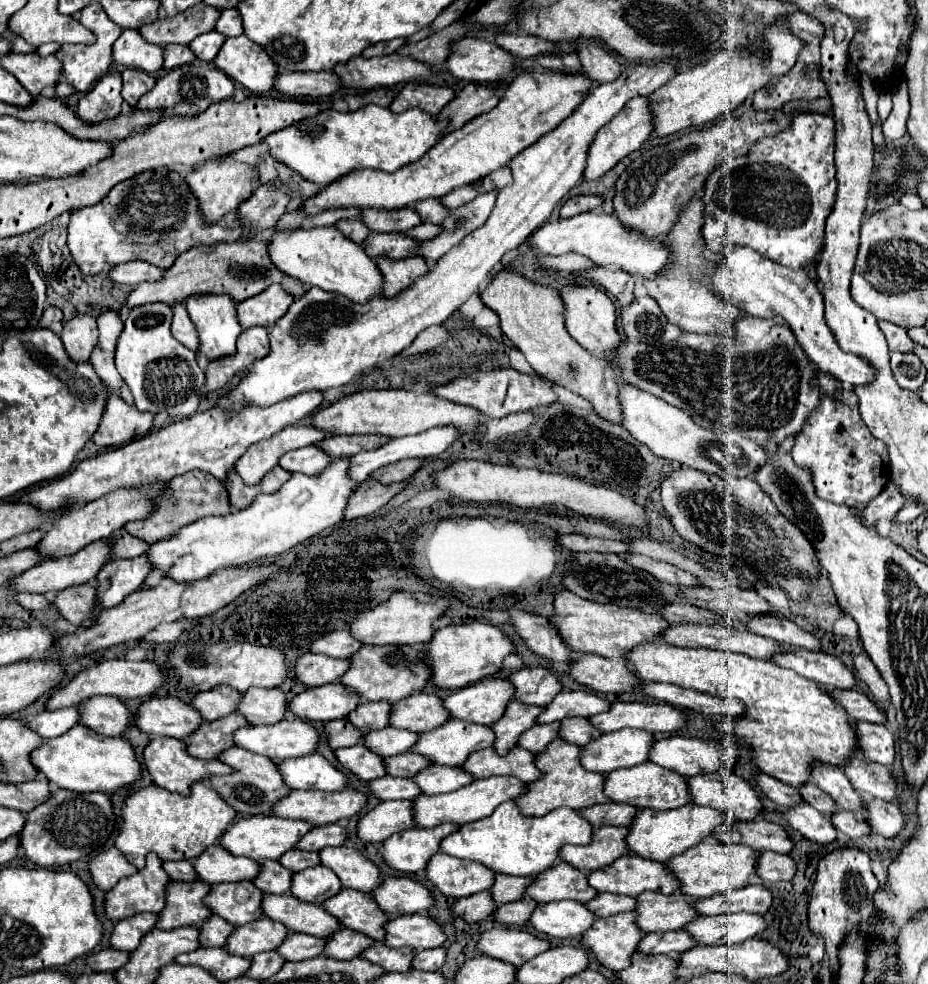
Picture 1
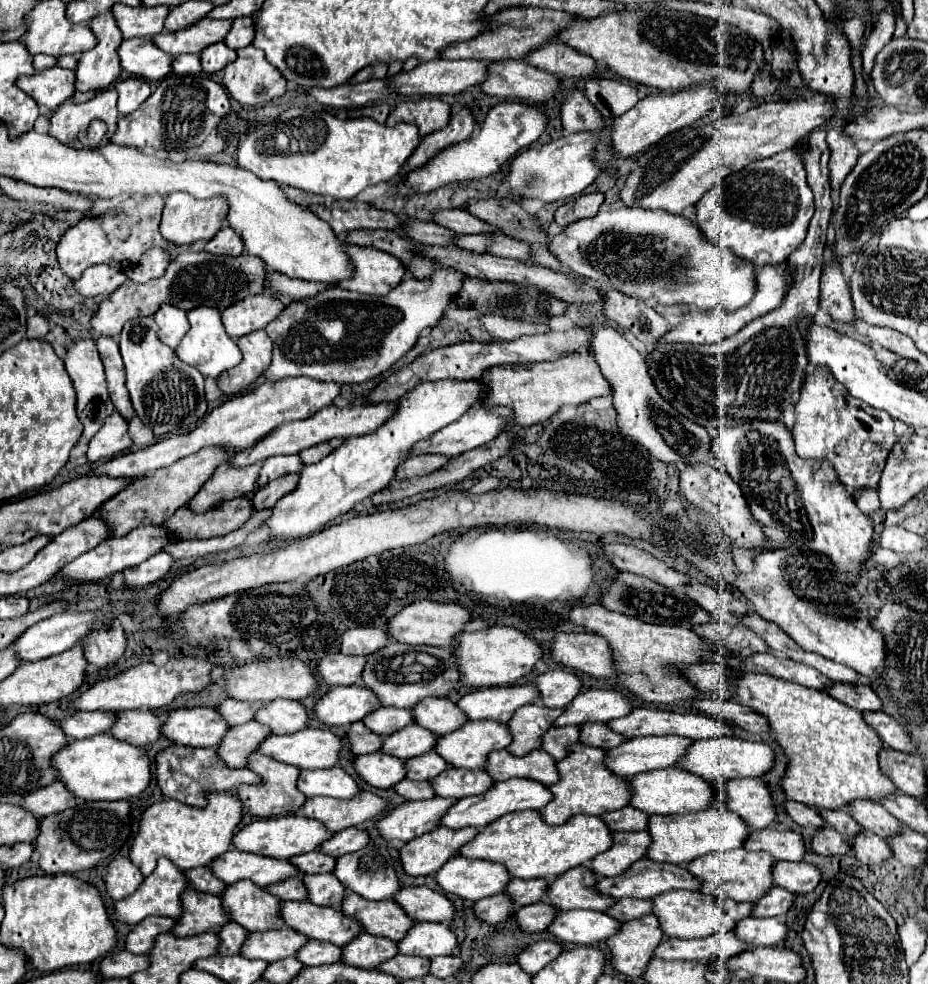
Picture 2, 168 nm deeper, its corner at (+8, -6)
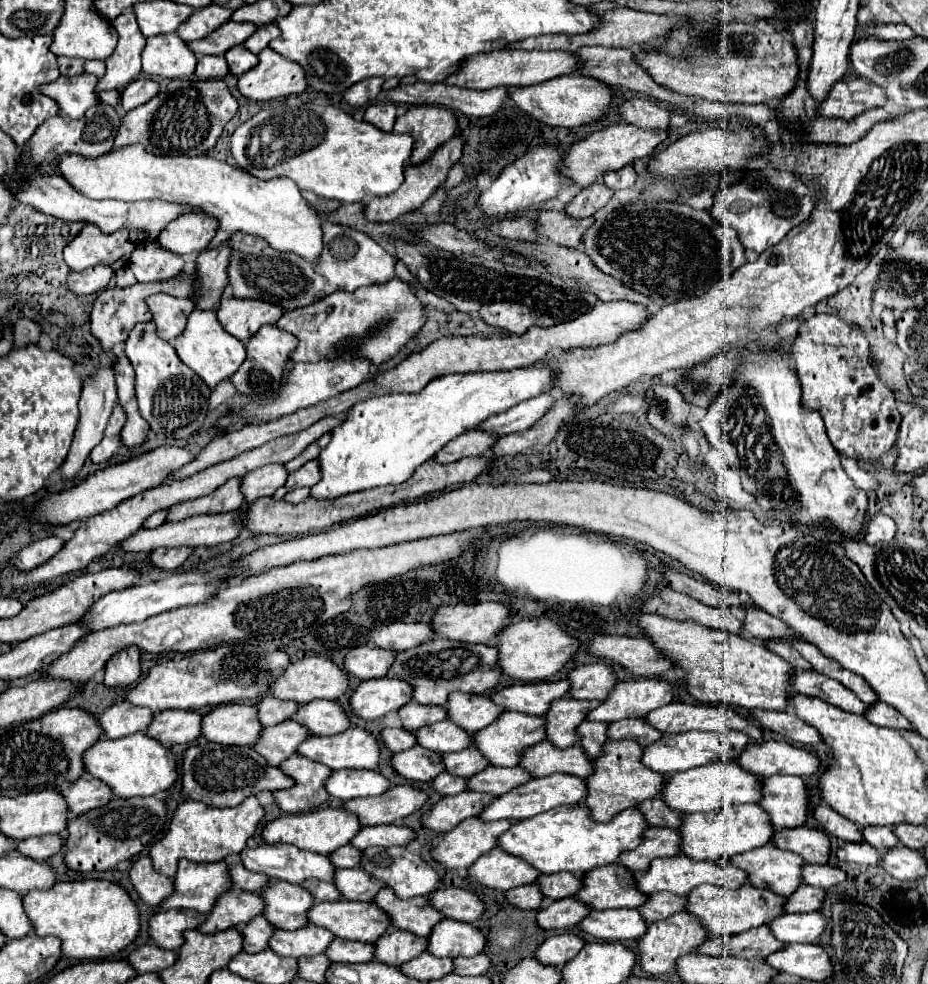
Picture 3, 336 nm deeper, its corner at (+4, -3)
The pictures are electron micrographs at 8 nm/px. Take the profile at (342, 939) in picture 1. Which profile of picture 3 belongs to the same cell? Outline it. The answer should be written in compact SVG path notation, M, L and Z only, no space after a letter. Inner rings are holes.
M394 929L392 933L384 933L382 939L378 939L374 943L374 959L384 963L384 965L392 965L392 967L400 967L402 963L418 957L422 951L426 951L426 939L412 935L408 931L400 931Z

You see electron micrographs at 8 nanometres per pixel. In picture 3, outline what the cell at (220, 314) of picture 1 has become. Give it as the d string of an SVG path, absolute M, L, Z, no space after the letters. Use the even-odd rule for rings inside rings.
M194 309L188 317L188 325L186 331L174 341L174 349L178 353L178 357L182 359L182 363L186 363L190 369L194 369L204 381L206 385L212 389L216 383L232 377L238 367L244 363L246 359L246 347L242 341L238 341L236 337L232 337L218 321L216 311L212 309Z

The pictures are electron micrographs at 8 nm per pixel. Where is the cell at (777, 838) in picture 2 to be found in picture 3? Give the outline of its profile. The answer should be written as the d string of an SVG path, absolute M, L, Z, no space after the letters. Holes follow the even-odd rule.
M810 827L780 829L780 831L774 831L770 843L778 849L786 849L800 855L806 863L820 865L820 863L826 863L830 855L828 835L820 829L810 829Z

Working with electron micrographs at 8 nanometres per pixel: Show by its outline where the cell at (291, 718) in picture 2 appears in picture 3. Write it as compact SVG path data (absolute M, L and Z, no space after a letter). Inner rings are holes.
M314 699L300 705L290 719L306 727L312 735L336 735L350 725L344 709L338 703L326 699Z

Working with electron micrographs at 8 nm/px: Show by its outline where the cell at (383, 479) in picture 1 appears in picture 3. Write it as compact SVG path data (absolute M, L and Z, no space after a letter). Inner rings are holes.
M470 429L464 435L458 435L456 439L452 439L432 459L436 463L454 463L454 461L464 459L464 457L486 455L486 451L490 451L490 443L494 443L494 439L496 439L496 435Z

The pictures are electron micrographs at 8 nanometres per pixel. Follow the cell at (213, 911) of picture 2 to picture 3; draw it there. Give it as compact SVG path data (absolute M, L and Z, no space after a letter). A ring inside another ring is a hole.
M226 891L218 895L218 901L214 903L212 911L206 915L206 921L198 927L200 933L216 933L224 929L240 929L250 919L262 915L262 899L256 893L248 891Z

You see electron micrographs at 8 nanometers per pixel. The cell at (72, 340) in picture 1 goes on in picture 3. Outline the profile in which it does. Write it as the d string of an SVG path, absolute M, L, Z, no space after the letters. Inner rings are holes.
M96 369L92 375L88 375L84 379L82 395L80 395L80 421L78 421L78 427L74 433L70 455L66 457L66 463L62 463L62 467L60 467L64 479L72 479L80 471L80 467L84 465L92 447L100 443L116 401L118 399L116 399L116 385L114 385L114 371L112 369Z

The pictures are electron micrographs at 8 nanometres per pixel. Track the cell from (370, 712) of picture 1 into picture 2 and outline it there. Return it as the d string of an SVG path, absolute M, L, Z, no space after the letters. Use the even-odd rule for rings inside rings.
M380 706L372 714L368 714L362 722L370 730L374 730L376 734L388 736L388 734L394 734L396 730L402 730L402 728L414 724L414 714L410 710L398 710L398 708Z

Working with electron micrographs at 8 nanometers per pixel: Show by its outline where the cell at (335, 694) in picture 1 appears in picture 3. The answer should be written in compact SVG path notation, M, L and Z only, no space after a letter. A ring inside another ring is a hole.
M380 677L362 681L350 697L350 711L364 721L372 721L390 711L398 711L410 701L410 695L412 687L400 679Z

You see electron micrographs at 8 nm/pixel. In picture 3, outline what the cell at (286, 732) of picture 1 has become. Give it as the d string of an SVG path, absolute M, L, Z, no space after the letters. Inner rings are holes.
M348 727L346 731L330 737L310 735L298 745L298 755L314 759L334 771L376 769L380 747L368 731L360 727Z

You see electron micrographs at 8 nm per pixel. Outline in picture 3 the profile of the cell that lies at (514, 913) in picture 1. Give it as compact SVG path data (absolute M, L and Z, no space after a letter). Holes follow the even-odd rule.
M568 897L538 909L536 921L542 929L572 929L578 925L578 919L586 915L586 911L590 909L584 903L576 901L576 897Z

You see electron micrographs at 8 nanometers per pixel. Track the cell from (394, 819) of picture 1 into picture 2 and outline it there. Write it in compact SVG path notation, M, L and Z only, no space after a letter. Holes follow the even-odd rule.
M430 798L404 802L402 806L386 812L378 820L378 830L386 840L410 842L434 828L438 828L438 818L456 802L456 798Z

